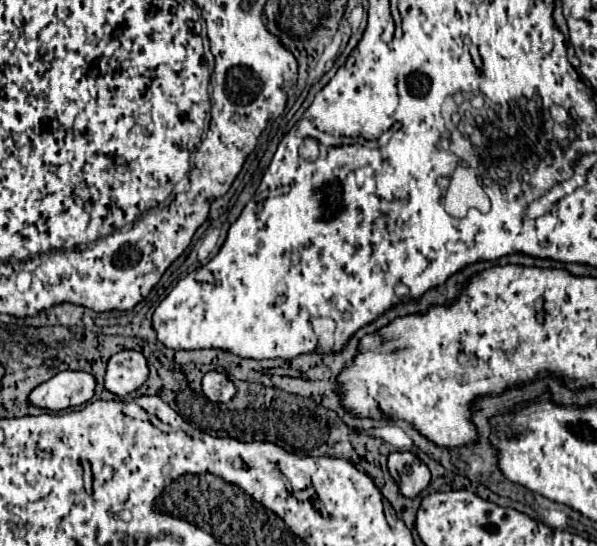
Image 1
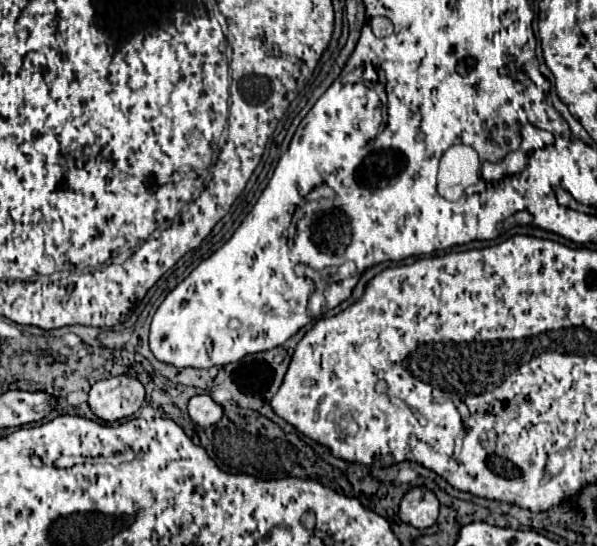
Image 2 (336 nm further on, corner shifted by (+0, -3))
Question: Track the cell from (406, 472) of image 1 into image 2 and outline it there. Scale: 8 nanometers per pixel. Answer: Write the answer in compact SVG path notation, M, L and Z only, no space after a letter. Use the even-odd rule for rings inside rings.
M413 487L401 501L399 509L401 521L417 529L431 527L437 521L437 515L439 515L439 501L425 487Z

